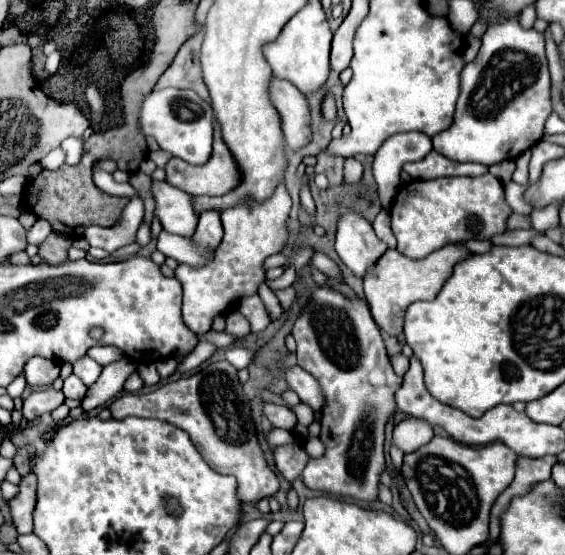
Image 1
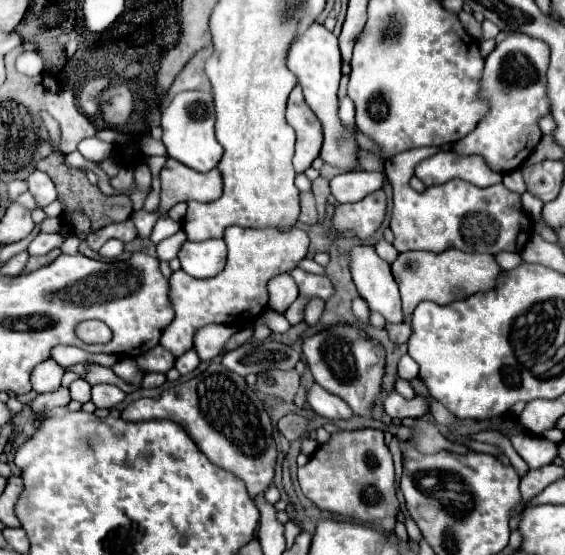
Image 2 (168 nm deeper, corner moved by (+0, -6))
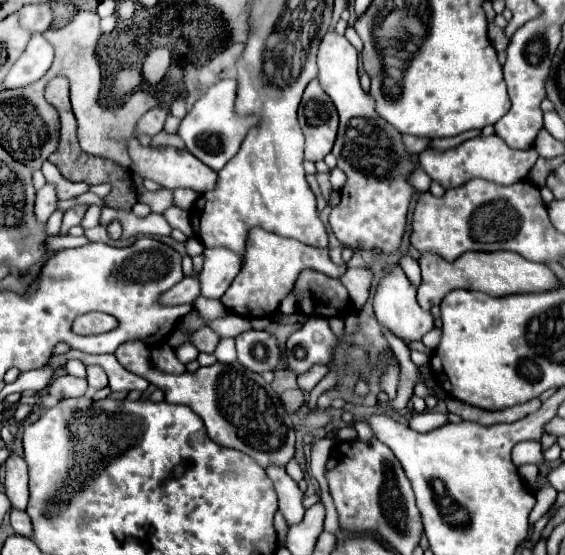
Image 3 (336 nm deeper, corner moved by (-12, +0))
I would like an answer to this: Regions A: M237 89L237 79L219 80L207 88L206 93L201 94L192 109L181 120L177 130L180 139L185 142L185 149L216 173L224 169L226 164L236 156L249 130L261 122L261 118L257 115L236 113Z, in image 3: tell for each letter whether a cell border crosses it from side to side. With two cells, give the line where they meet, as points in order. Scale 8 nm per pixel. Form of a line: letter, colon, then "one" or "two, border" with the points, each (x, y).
A: one

